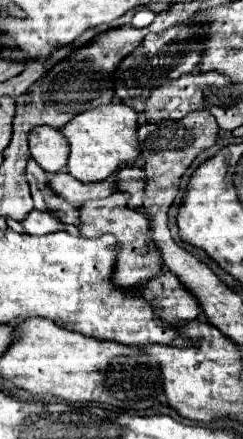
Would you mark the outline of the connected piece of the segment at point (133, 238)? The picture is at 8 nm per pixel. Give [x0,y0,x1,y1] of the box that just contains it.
[81,192,163,288]

